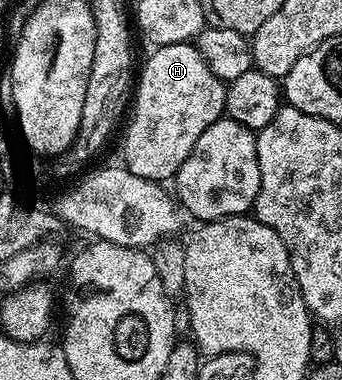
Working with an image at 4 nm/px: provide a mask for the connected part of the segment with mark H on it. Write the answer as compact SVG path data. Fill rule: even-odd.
M194 44L160 45L150 50L143 70L138 70L137 84L133 89L133 104L129 109L129 120L126 122L127 134L123 137L122 164L133 175L141 175L141 179L149 179L167 183L174 178L175 173L189 159L189 151L193 151L193 143L201 139L205 127L224 116L227 108L226 84L205 63Z

